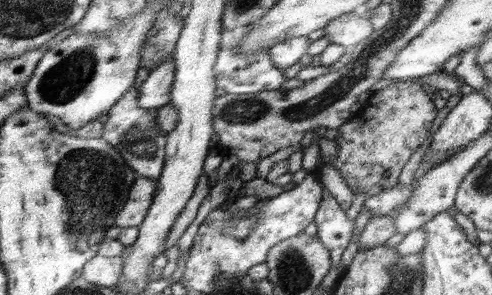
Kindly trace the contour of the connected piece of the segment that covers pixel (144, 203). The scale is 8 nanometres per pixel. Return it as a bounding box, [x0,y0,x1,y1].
[115,177,156,228]

